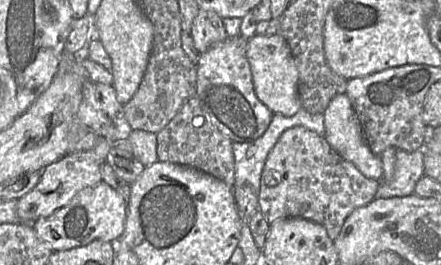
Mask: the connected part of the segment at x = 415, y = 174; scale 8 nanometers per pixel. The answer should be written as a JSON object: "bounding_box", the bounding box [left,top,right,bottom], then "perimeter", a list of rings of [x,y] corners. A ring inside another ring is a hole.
{"bounding_box":[375,149,424,198],"perimeter":[[[396,149],[394,176],[390,181],[382,177],[375,198],[403,197],[414,194],[417,182],[424,176],[424,150],[408,152]]]}

